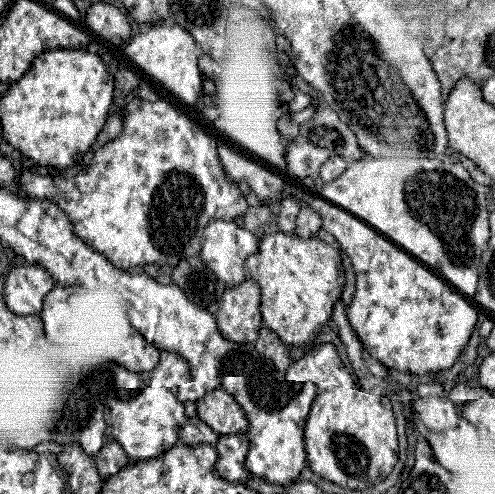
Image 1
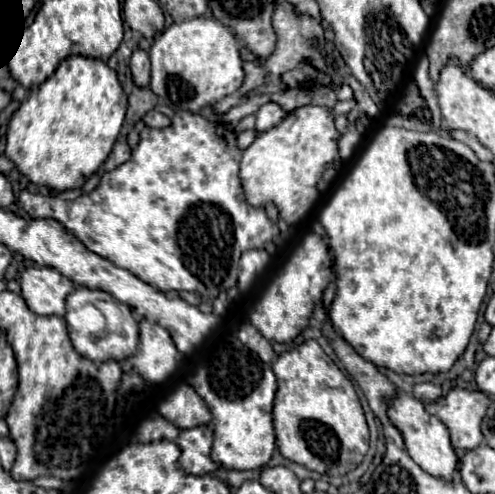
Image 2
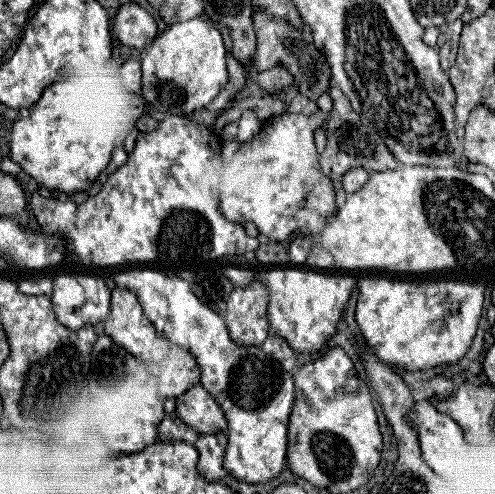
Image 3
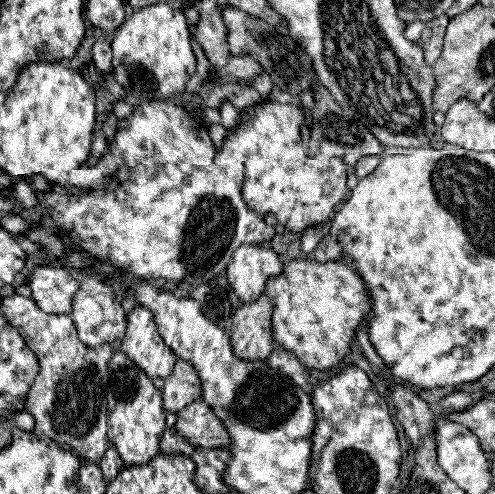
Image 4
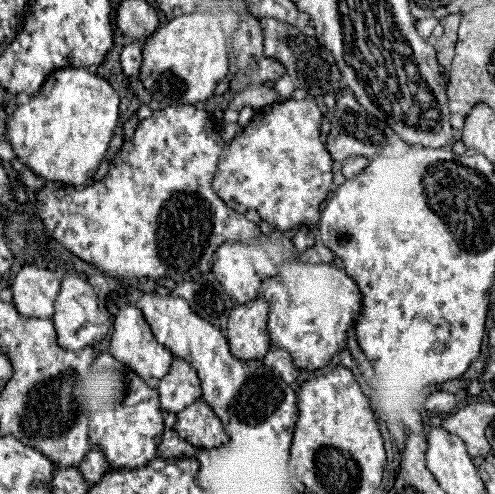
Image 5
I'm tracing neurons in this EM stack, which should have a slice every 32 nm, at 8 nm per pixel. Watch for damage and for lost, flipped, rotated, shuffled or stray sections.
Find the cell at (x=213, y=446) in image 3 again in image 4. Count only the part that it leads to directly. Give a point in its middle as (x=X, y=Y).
(x=209, y=462)

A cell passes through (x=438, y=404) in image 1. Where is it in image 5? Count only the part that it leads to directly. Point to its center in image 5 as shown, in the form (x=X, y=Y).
(x=447, y=458)

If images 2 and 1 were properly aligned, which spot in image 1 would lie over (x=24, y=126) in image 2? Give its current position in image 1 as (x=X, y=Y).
(x=14, y=114)

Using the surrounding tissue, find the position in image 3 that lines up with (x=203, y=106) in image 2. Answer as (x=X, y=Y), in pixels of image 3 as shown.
(x=192, y=110)

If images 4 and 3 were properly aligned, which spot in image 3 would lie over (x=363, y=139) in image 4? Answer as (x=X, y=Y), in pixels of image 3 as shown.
(x=383, y=152)

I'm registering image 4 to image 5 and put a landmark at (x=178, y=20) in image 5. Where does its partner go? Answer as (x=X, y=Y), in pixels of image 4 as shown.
(x=144, y=12)

